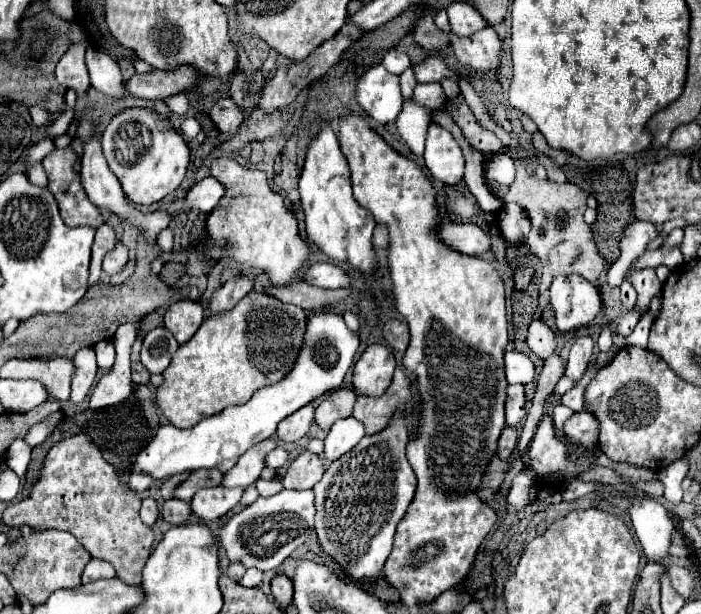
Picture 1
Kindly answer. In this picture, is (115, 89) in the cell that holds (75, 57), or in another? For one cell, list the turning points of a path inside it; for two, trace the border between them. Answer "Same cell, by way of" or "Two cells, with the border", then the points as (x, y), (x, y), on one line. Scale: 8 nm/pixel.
Two cells, with the border (88, 47), (85, 57), (85, 63), (89, 72), (90, 82), (92, 86)

